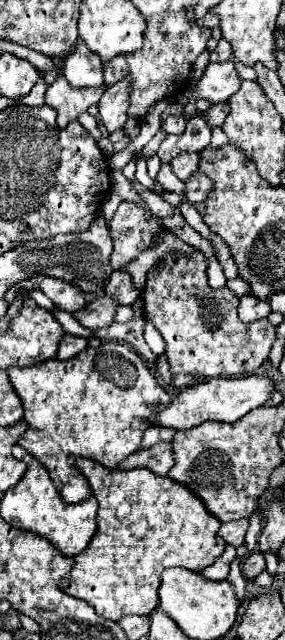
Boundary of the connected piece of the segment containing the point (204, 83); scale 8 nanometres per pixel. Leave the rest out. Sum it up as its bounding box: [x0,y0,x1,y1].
[177,61,241,105]

